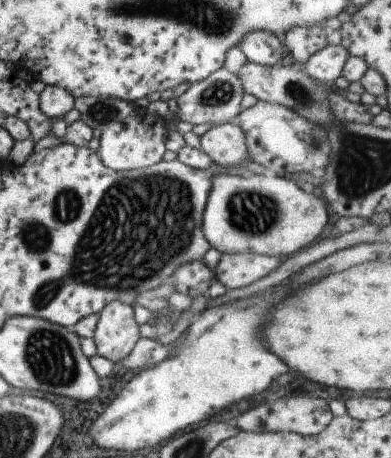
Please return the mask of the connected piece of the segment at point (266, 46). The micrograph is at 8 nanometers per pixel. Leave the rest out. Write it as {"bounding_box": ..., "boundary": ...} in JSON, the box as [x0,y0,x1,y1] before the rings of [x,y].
{"bounding_box":[239,30,284,67],"boundary":[[[249,30],[240,41],[239,48],[245,54],[245,57],[252,62],[259,65],[273,67],[275,65],[281,65],[280,55],[284,51],[284,47],[281,46],[279,38],[275,34],[268,32],[267,30]]]}

